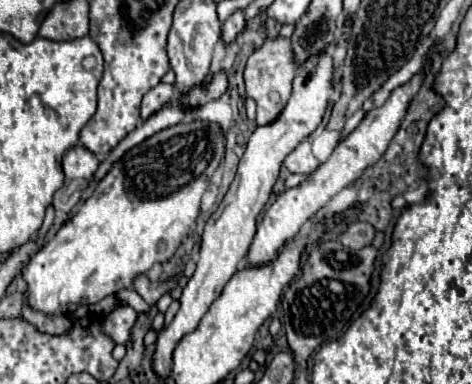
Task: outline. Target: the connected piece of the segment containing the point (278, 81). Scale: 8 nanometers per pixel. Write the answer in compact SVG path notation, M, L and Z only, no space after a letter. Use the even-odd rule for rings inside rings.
M266 38L264 44L252 52L252 56L246 62L244 68L244 84L246 84L246 96L256 100L256 124L264 126L278 118L278 114L284 110L290 92L292 92L292 78L296 74L294 64L294 52L290 52L290 38Z

